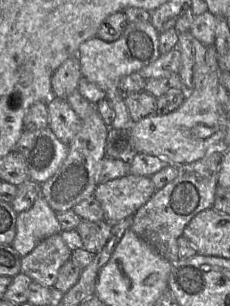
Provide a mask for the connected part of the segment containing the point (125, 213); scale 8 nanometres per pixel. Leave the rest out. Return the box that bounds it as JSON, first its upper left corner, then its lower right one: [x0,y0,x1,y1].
[93,173,155,225]

